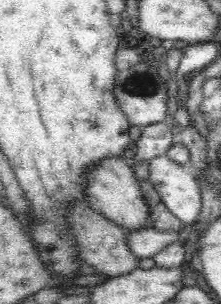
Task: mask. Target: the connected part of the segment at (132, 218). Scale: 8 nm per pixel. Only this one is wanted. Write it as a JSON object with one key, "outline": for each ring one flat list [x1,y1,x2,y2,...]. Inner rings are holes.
{"outline":[[110,157,102,163,94,163,86,170,88,170,88,187,86,187,85,202,94,211,100,212,106,219,129,231,152,227,150,206,142,196,140,184,132,168,122,160,122,157]]}

